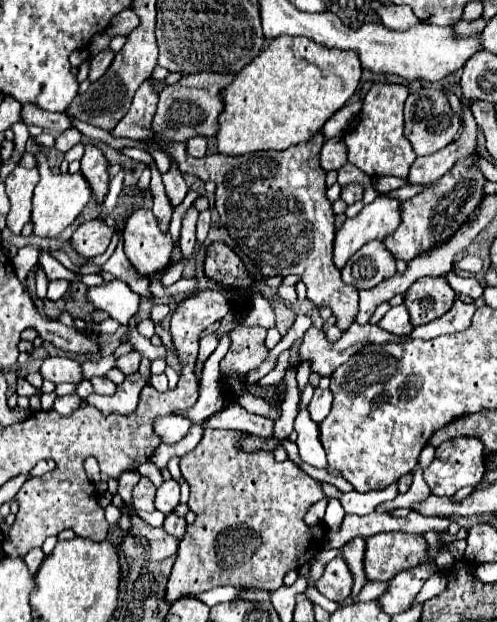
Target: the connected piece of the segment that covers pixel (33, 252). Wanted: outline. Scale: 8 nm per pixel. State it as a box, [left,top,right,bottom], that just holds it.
[11,246,39,290]

